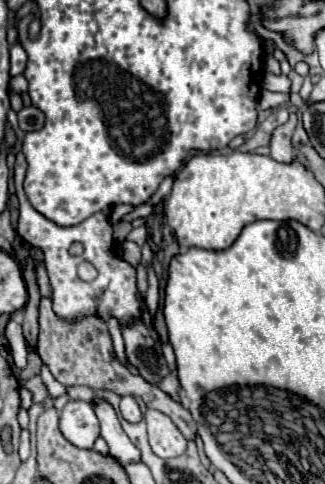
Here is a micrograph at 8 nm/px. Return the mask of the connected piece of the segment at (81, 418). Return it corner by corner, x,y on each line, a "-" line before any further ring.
72,400
60,412
60,430
68,442
78,448
92,448
100,436
100,424
92,404

